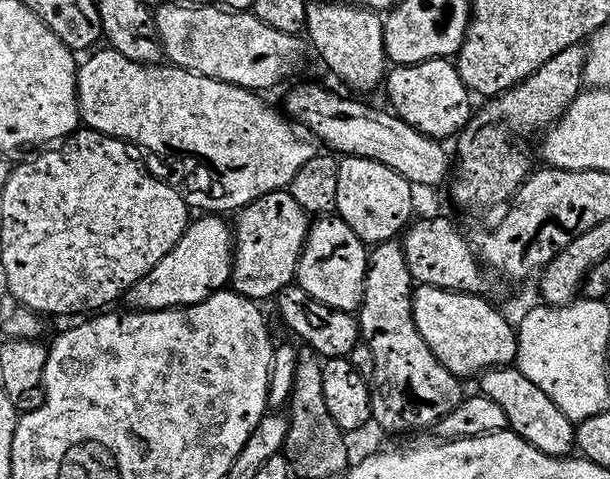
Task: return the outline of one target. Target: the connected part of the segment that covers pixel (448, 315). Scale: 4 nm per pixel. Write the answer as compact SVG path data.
M439 284L428 285L432 286L417 285L415 287L412 295L412 319L422 336L422 340L426 340L426 344L434 352L437 360L454 377L461 380L472 377L475 379L493 368L508 368L515 363L517 331L514 329L512 322L504 326L505 322L508 321L507 317L500 322L505 316L503 313L499 318L496 318L496 315L501 311L487 297L475 294L460 294L456 290L445 290Z

